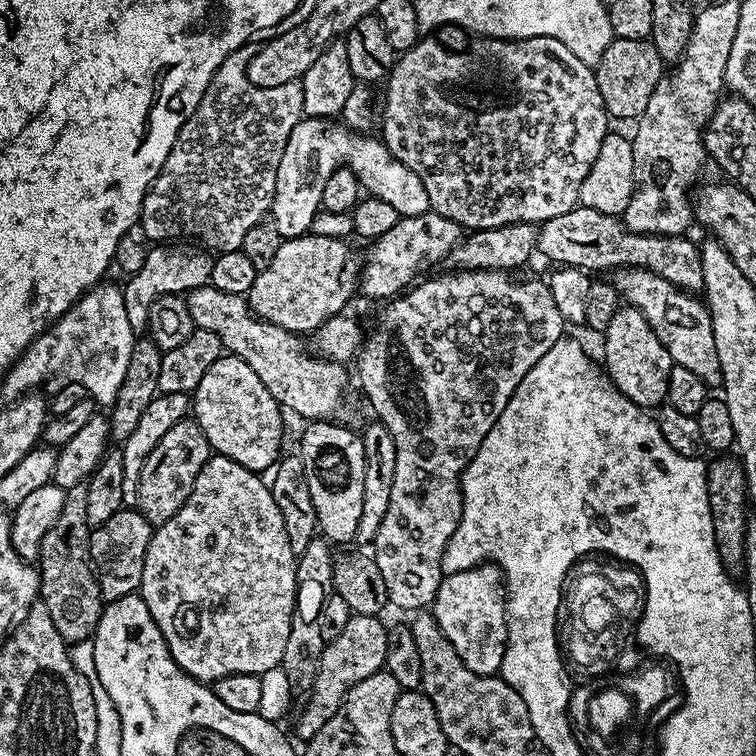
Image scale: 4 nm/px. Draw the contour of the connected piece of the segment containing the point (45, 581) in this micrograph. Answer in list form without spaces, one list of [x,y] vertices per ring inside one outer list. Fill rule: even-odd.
[[[87,483],[67,489],[66,502],[62,506],[62,514],[58,514],[58,522],[54,522],[46,538],[42,538],[38,561],[39,599],[46,606],[50,618],[54,618],[58,634],[62,634],[69,646],[92,639],[106,603],[100,594],[100,583],[96,580],[96,569],[88,549],[92,528],[86,518],[87,489]]]

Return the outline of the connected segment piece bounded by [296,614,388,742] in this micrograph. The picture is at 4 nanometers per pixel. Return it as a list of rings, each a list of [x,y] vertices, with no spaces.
[[[352,615],[350,622],[346,622],[346,630],[338,634],[338,638],[327,641],[322,654],[322,662],[318,666],[318,678],[314,678],[314,686],[307,693],[304,709],[296,716],[296,732],[304,742],[312,740],[334,714],[338,714],[338,706],[344,700],[346,693],[362,678],[370,678],[370,674],[381,671],[386,662],[386,642],[388,628],[383,624],[380,616]]]

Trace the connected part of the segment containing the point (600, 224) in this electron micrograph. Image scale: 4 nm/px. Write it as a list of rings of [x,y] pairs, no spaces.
[[[577,206],[566,214],[558,214],[558,218],[544,221],[536,234],[536,252],[553,260],[553,265],[583,268],[589,274],[618,268],[645,268],[686,292],[696,294],[704,287],[700,250],[688,238],[631,232],[621,217],[602,214],[593,208]]]

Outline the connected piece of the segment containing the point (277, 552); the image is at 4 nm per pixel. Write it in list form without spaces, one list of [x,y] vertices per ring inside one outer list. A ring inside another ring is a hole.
[[[215,454],[208,457],[206,466],[194,478],[194,486],[190,490],[190,498],[170,518],[170,522],[159,525],[153,531],[150,538],[150,546],[146,550],[146,562],[142,566],[142,582],[140,583],[138,594],[146,602],[158,630],[168,643],[170,654],[174,662],[187,676],[192,676],[201,682],[215,682],[220,678],[226,678],[230,674],[257,674],[270,670],[271,668],[280,667],[282,662],[282,653],[286,651],[286,641],[290,634],[290,622],[294,614],[294,602],[296,601],[296,561],[297,556],[290,550],[290,538],[286,538],[286,525],[282,522],[282,514],[278,510],[272,497],[272,489],[267,483],[264,484],[259,475],[234,462],[225,456]]]

